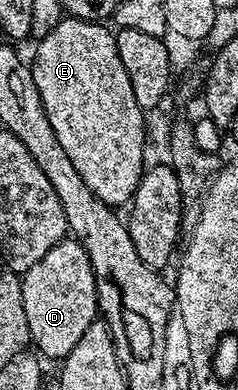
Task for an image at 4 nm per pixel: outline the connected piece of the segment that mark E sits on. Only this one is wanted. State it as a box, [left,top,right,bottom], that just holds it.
[31,18,145,206]

